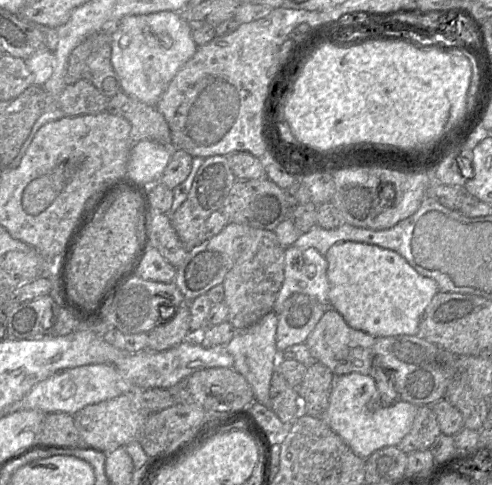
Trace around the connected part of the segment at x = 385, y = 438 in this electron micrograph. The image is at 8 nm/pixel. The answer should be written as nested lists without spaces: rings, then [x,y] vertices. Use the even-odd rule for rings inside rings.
[[[352,372],[336,376],[331,389],[328,406],[321,417],[356,455],[367,459],[381,448],[398,445],[412,426],[418,406],[403,399],[393,401],[393,398],[384,391],[379,392],[376,382],[370,374]]]

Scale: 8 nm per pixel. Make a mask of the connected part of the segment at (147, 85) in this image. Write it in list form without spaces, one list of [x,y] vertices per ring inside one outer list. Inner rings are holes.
[[[161,11],[145,15],[126,16],[115,24],[111,39],[111,63],[120,80],[121,91],[148,105],[155,105],[170,81],[195,54],[192,26],[182,13]]]

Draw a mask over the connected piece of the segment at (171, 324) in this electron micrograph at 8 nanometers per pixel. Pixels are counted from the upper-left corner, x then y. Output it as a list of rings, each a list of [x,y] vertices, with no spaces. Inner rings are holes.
[[[189,303],[177,309],[173,320],[156,326],[148,333],[146,349],[161,352],[179,345],[186,339],[195,338],[190,332]]]

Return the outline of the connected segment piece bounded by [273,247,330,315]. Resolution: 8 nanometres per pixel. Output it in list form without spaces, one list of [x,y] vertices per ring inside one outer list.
[[[308,248],[300,256],[292,257],[292,264],[285,265],[284,281],[274,303],[273,312],[281,312],[285,301],[295,293],[314,297],[325,307],[329,307],[328,262],[315,248]]]

